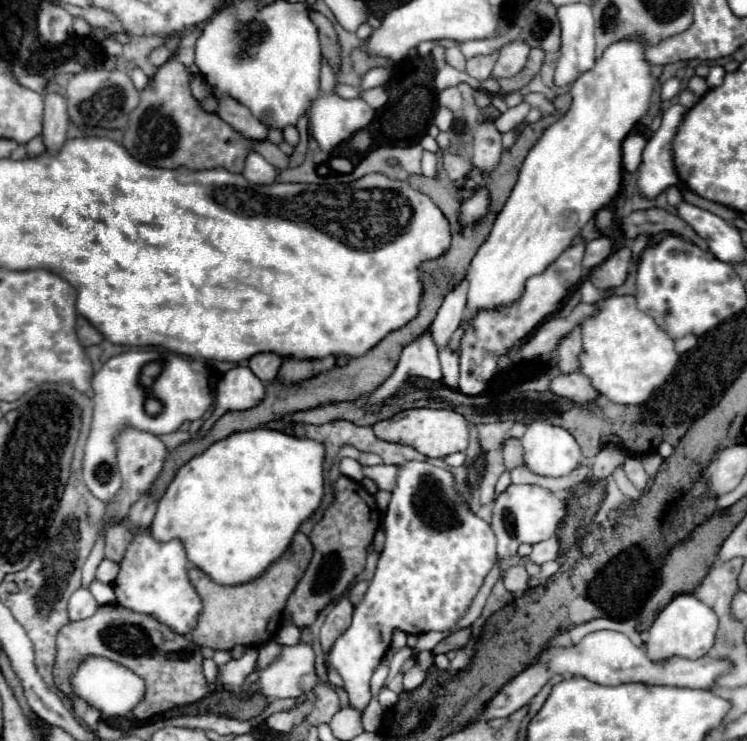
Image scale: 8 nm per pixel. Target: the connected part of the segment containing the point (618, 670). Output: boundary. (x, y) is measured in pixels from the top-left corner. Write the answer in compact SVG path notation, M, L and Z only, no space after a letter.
M595 631L589 633L581 643L571 647L549 647L535 661L545 665L553 675L581 675L589 681L601 685L621 685L621 683L645 683L645 685L669 685L669 687L709 687L719 675L731 669L729 661L717 659L713 655L705 655L697 661L671 657L665 661L651 661L645 651L635 647L629 637L617 631Z

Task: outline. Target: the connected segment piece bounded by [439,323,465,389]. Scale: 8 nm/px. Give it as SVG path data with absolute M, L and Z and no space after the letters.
M461 323L461 327L455 331L447 349L439 353L441 371L443 371L443 385L449 385L451 389L457 389L457 379L459 379L459 339L463 335L463 327L465 327L465 323Z

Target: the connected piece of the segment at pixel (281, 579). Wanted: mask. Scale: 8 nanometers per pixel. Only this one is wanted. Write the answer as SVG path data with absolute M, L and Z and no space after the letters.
M297 533L287 553L279 561L275 561L265 575L245 585L233 585L233 587L219 585L201 569L191 567L189 579L203 599L203 611L189 639L193 639L193 643L197 645L205 645L211 649L227 649L227 651L231 651L235 645L261 647L263 643L273 639L281 627L281 613L287 605L289 593L293 593L293 589L297 587L297 581L303 577L311 557L313 557L313 545L309 537Z

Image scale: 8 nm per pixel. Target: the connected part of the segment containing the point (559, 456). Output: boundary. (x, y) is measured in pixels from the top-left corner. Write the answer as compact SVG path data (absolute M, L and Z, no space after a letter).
M545 421L527 425L521 437L525 465L547 477L563 477L581 461L581 449L573 435Z

